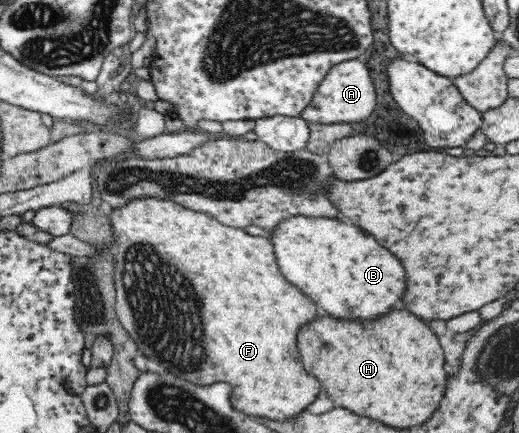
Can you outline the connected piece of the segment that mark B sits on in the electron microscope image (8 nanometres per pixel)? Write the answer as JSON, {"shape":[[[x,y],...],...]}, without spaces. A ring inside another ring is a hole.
{"shape":[[[295,216],[281,222],[270,240],[275,247],[275,256],[281,273],[287,280],[291,280],[291,284],[301,288],[329,316],[351,321],[371,321],[373,318],[384,317],[392,310],[406,308],[404,294],[408,288],[407,271],[403,263],[359,226],[335,218]]]}

